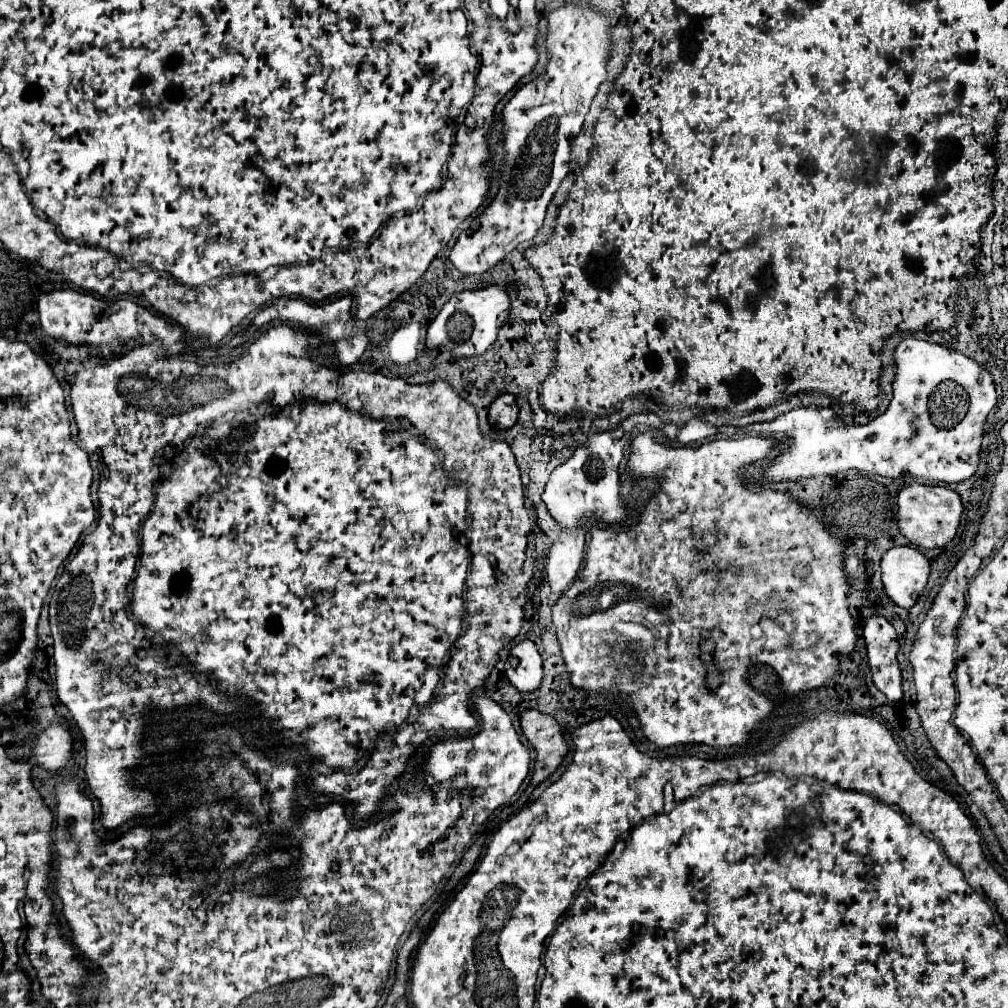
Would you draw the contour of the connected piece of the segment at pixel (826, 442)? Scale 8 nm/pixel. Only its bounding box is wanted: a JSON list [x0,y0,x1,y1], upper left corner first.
[764,337,996,483]

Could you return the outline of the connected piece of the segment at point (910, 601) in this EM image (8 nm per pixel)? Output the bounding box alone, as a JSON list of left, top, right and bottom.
[880,547,928,607]

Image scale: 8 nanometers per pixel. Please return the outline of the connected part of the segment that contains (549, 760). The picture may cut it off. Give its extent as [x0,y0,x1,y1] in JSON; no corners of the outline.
[520,709,568,789]

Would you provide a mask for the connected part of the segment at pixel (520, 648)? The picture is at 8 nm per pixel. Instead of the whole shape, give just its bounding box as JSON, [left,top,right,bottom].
[506,639,542,693]

